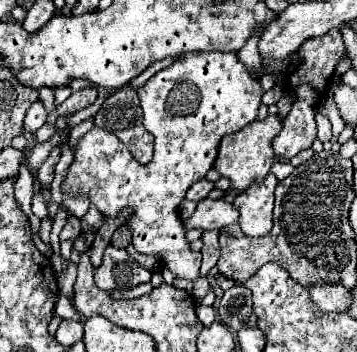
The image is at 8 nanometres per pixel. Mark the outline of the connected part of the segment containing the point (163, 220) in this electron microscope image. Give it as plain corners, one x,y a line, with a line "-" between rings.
198,52
186,54
156,72
138,88
138,96
144,110
144,126
154,136
152,162
136,162
116,136
94,126
78,140
74,160
60,188
70,196
86,196
104,218
118,218
130,206
132,216
124,224
132,232
134,248
140,254
158,256
162,266
176,278
196,280
202,254
190,248
178,206
190,184
202,180
212,168
222,136
234,134
256,120
262,88
248,74
236,52

